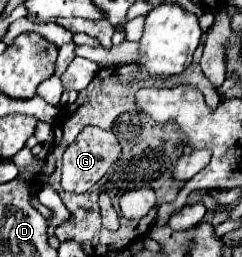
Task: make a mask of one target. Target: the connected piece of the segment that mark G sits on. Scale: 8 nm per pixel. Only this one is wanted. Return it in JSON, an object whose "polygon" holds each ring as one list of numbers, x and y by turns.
{"polygon":[[85,127,77,139,65,149,63,154,63,177,61,177,61,187,69,193,85,193,89,191,113,163,121,157,121,145,115,139,113,133,103,131,99,127]]}

